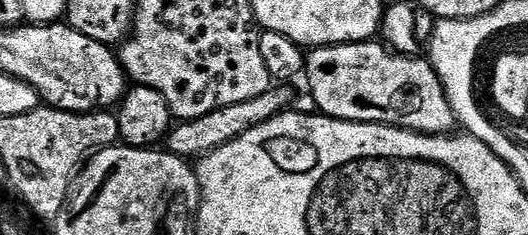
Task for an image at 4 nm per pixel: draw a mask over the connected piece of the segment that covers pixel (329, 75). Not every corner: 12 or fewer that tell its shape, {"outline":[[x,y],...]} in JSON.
{"outline":[[378,40],[305,57],[336,121],[447,135],[457,118],[430,60]]}

